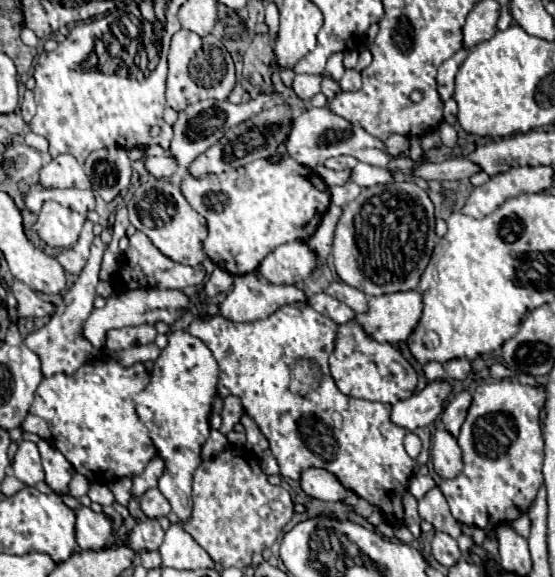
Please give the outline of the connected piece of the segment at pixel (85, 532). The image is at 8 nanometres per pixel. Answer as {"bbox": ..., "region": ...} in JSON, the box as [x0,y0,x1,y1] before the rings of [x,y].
{"bbox":[77,508,113,550],"region":[[[79,508],[77,514],[77,544],[83,550],[101,550],[113,542],[111,520],[105,514],[95,514],[91,508]]]}

